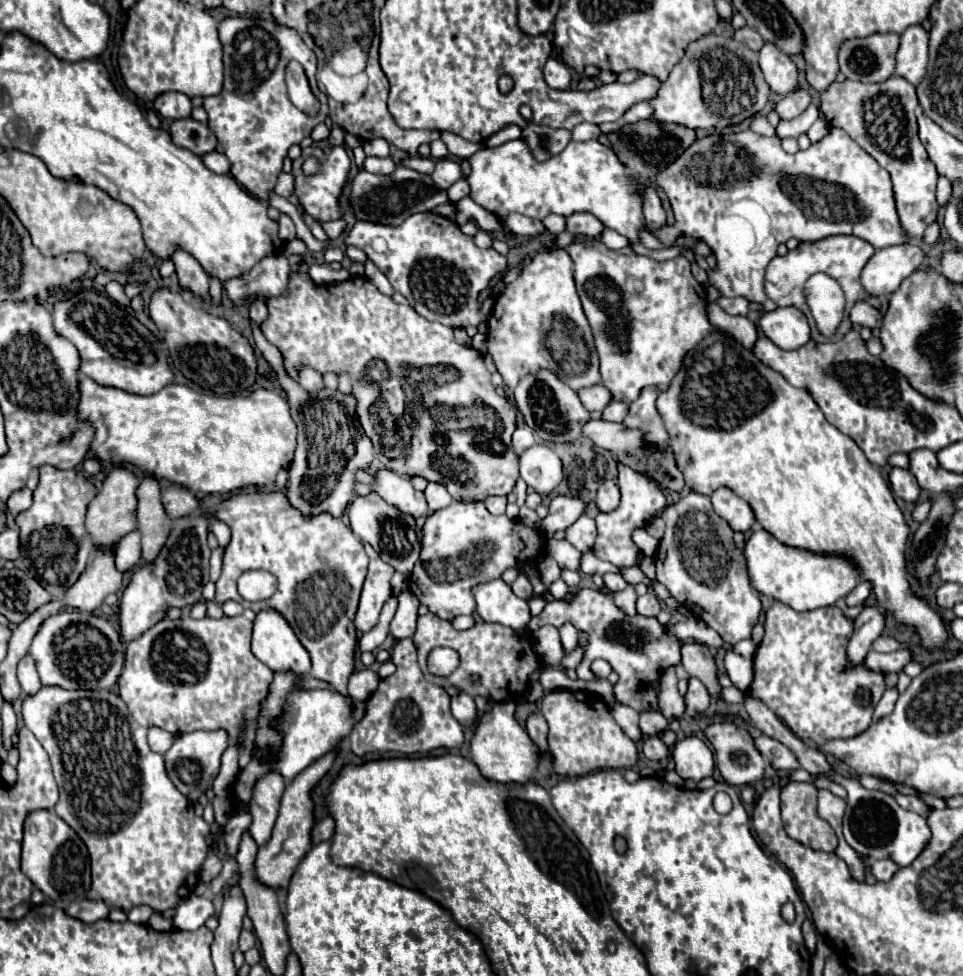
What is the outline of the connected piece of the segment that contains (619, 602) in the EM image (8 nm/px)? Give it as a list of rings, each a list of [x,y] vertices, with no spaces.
[[[630,584],[626,590],[622,590],[622,592],[610,592],[612,594],[612,598],[614,598],[614,602],[616,602],[616,606],[626,614],[626,616],[634,616],[636,614],[636,592],[634,592],[634,586]]]

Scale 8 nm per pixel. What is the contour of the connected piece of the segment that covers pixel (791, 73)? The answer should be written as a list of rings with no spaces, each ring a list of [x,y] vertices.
[[[766,42],[758,52],[758,62],[772,92],[784,96],[796,88],[798,84],[796,64],[782,50]]]

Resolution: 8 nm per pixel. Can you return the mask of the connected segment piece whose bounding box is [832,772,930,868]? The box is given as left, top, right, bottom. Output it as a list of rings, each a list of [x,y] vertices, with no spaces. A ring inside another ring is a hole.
[[[834,772],[832,780],[844,786],[848,792],[846,814],[844,814],[846,842],[854,850],[870,850],[868,852],[870,858],[890,858],[900,868],[910,866],[920,854],[920,850],[924,850],[924,846],[928,844],[930,828],[926,820],[920,814],[898,806],[898,802],[892,796],[884,792],[876,792],[876,790],[866,790],[858,780],[844,778],[838,772]]]

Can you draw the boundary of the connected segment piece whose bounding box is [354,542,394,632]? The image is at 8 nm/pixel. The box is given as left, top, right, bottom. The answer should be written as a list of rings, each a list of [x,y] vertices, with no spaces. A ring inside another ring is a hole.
[[[364,542],[362,546],[370,558],[370,566],[368,566],[368,574],[362,586],[360,604],[354,616],[354,626],[358,632],[368,632],[378,624],[380,610],[392,594],[390,576],[394,574],[394,568],[386,564],[368,542]]]

